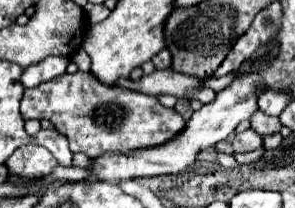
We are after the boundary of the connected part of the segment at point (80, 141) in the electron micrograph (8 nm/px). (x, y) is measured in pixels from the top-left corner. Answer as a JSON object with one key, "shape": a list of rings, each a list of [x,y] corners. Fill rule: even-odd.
{"shape":[[[82,71],[74,75],[64,73],[56,81],[24,89],[20,113],[24,121],[52,121],[56,131],[68,139],[72,153],[86,153],[90,157],[104,153],[128,155],[138,149],[158,147],[172,141],[186,127],[186,121],[174,109],[166,109],[156,97],[128,93],[128,89],[112,89]]]}

